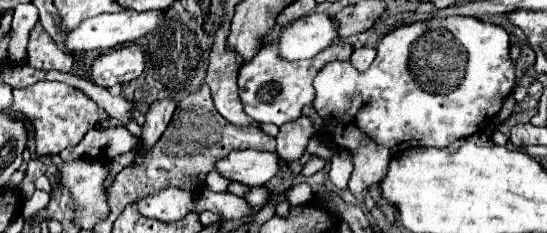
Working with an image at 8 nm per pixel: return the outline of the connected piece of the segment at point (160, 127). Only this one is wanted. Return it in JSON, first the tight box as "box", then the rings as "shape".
{"box":[142,101,176,151],"shape":[[[156,101],[150,105],[148,113],[146,113],[146,121],[142,125],[142,151],[148,151],[152,145],[158,143],[160,135],[166,131],[170,119],[172,119],[172,113],[176,109],[176,103],[174,101]]]}

